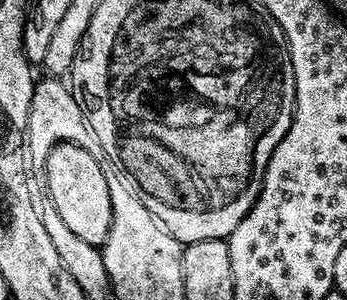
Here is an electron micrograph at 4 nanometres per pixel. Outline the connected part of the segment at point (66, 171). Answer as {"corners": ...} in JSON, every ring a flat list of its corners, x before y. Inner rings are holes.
{"corners":[[55,144,42,165,46,194,58,210,58,218,66,222,66,230,82,242,103,245,106,234,110,234,110,189,106,186,106,174,102,174,102,163,92,153,91,147,83,144]]}

